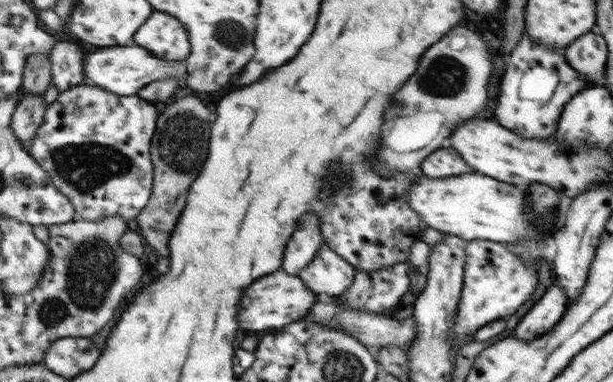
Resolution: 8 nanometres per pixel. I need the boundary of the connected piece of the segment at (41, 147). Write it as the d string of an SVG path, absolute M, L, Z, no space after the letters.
M83 83L64 91L48 110L29 153L48 170L61 191L73 200L77 206L77 219L97 221L107 216L119 216L135 223L152 201L156 187L152 145L160 120L157 105L140 94L122 96L103 86Z

